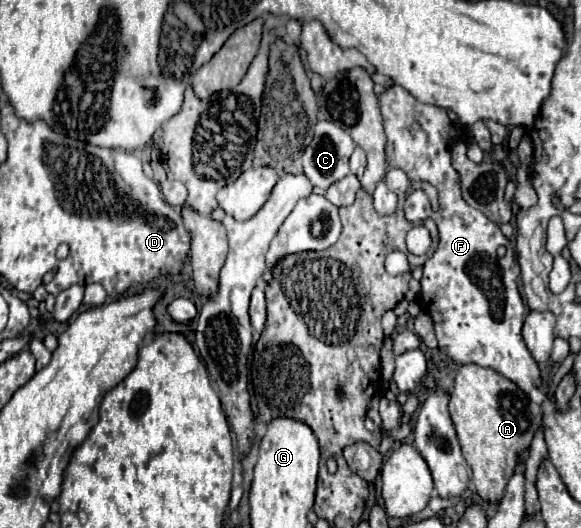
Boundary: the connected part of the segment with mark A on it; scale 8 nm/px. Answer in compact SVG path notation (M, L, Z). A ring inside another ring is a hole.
M468 364L468 366L458 368L458 372L456 372L454 390L450 394L450 416L452 416L454 428L458 432L462 454L464 454L468 466L472 468L472 482L478 490L480 498L486 502L498 504L504 498L504 488L508 486L508 480L514 476L516 464L520 464L520 460L526 462L530 442L540 424L538 416L534 412L530 412L528 396L514 382L500 376L492 368Z

